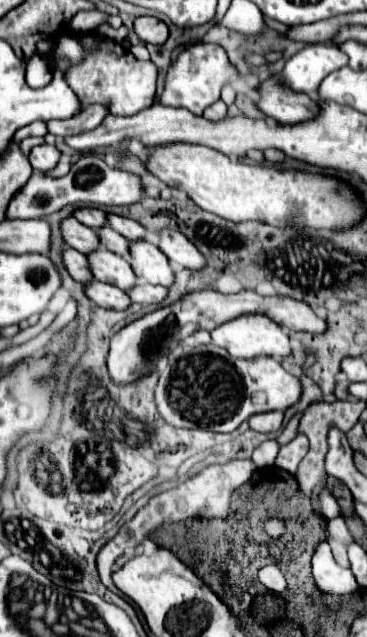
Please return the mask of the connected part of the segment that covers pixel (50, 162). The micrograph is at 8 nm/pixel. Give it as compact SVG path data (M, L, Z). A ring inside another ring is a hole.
M41 144L41 146L35 146L35 148L31 150L29 162L31 162L33 170L49 172L49 170L53 170L53 168L59 164L59 158L61 158L61 152L59 152L55 146Z

